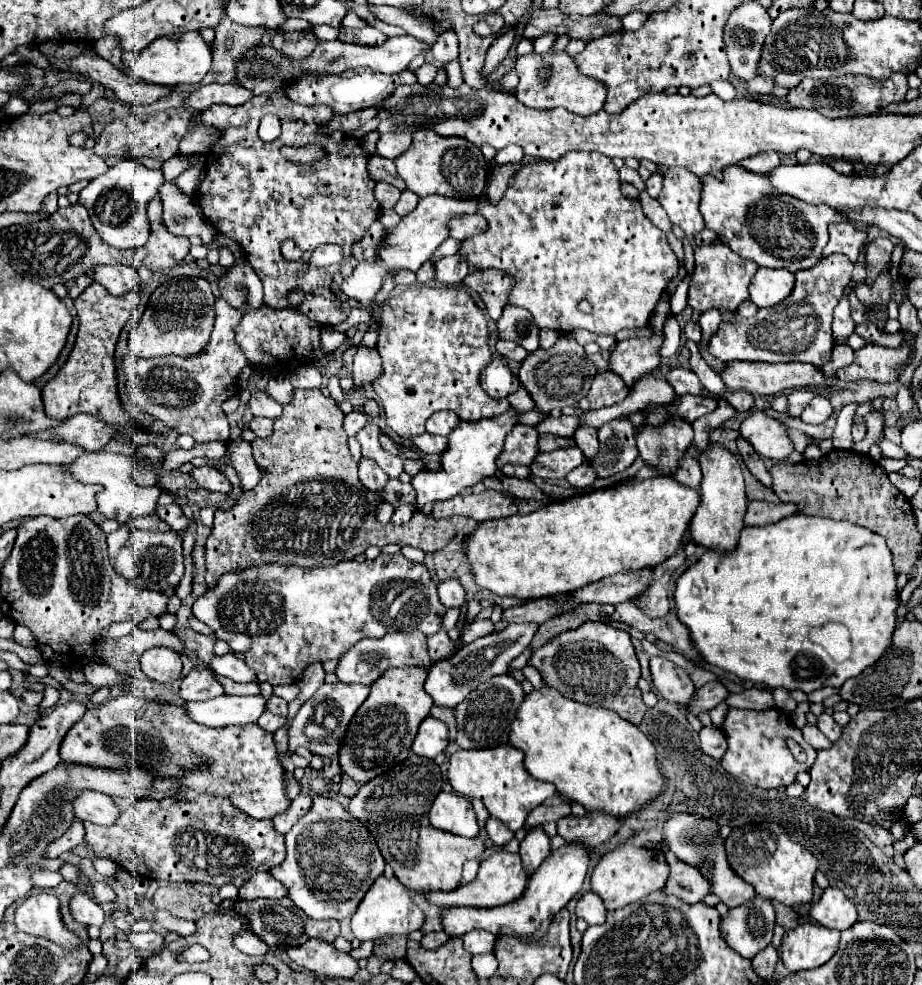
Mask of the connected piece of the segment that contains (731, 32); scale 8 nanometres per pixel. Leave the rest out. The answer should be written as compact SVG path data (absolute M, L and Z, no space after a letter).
M745 2L735 12L731 12L725 28L725 42L727 42L727 56L733 68L733 74L741 80L753 80L759 76L759 60L761 50L767 34L771 32L771 16L767 8L763 8L759 2Z

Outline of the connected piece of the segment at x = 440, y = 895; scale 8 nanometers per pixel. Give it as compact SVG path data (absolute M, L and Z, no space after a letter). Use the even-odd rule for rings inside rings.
M505 850L493 852L487 860L481 862L479 868L479 876L475 882L471 884L461 884L459 888L451 890L451 892L429 892L425 894L429 904L443 908L443 906L477 906L477 908L493 908L493 906L503 906L509 902L519 900L519 896L525 892L529 874L523 872L521 866L521 856L519 854L511 854Z

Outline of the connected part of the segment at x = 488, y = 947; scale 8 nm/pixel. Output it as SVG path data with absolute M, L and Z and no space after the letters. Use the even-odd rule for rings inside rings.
M473 930L473 932L467 932L463 936L463 942L465 942L465 948L469 954L485 954L485 952L493 952L493 946L495 946L495 940L497 936L487 932L487 930Z

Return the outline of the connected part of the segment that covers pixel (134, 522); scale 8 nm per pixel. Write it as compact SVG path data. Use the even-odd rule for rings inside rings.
M149 514L149 516L143 516L143 518L131 518L129 522L127 522L127 526L133 530L133 528L137 528L137 530L171 530L163 520L159 520L155 514Z

